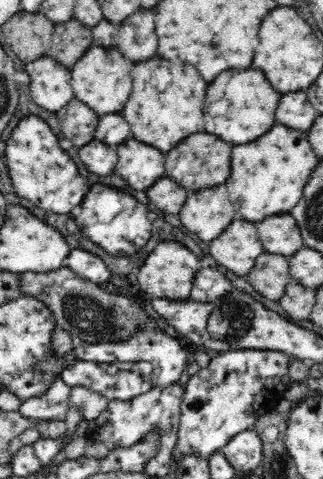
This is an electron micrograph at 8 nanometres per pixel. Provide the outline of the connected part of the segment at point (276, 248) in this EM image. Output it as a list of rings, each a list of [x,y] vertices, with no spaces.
[[[290,214],[264,218],[254,226],[266,251],[290,257],[304,246],[296,220]]]

